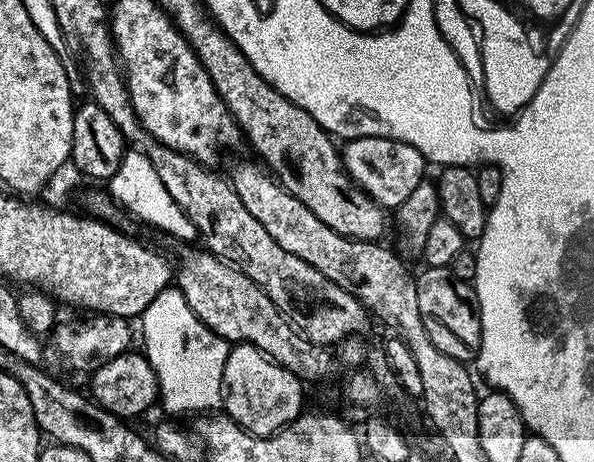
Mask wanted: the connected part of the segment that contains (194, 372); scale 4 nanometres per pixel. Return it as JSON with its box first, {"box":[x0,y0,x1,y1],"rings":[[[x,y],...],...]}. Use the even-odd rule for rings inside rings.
{"box":[143,288,229,415],"rings":[[[175,288],[163,290],[144,309],[143,353],[154,368],[160,385],[159,401],[172,414],[199,415],[212,412],[225,397],[224,361],[228,359],[229,343],[219,338],[186,304],[180,291]]]}

